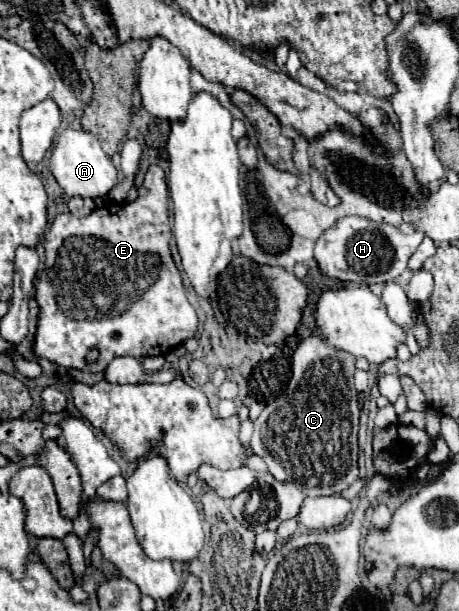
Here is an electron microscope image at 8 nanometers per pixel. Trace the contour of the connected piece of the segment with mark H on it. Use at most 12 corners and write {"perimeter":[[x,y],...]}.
{"perimeter":[[344,217],[316,241],[324,275],[394,281],[424,235]]}

